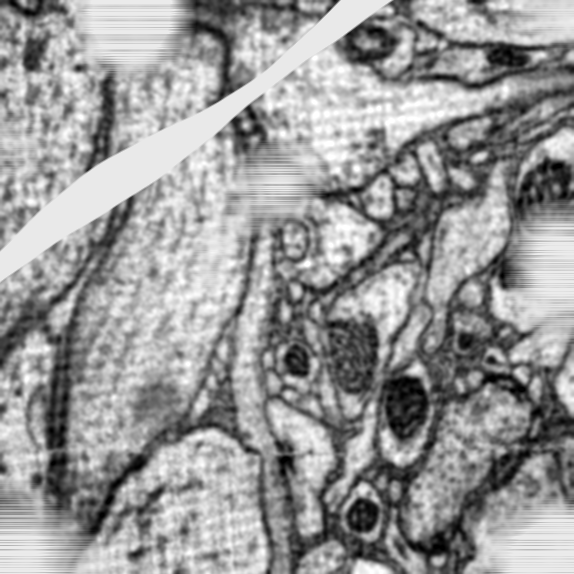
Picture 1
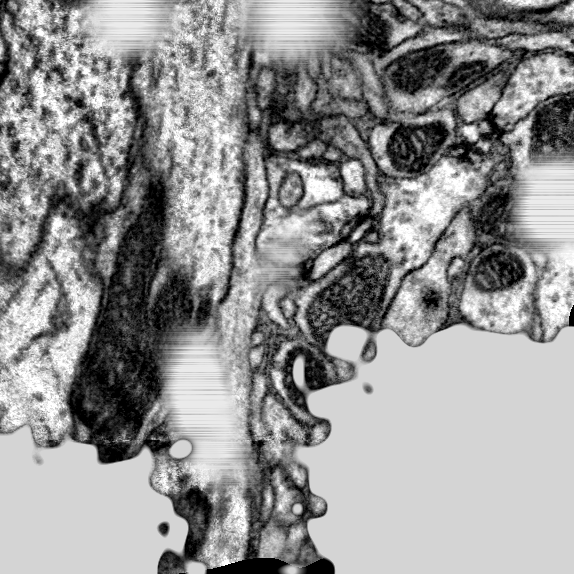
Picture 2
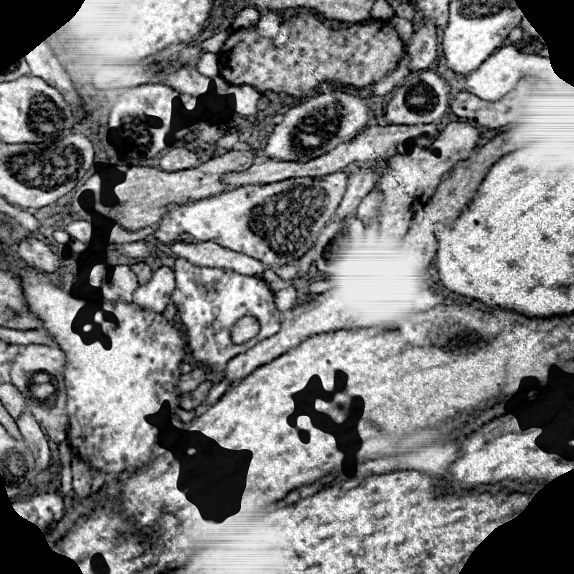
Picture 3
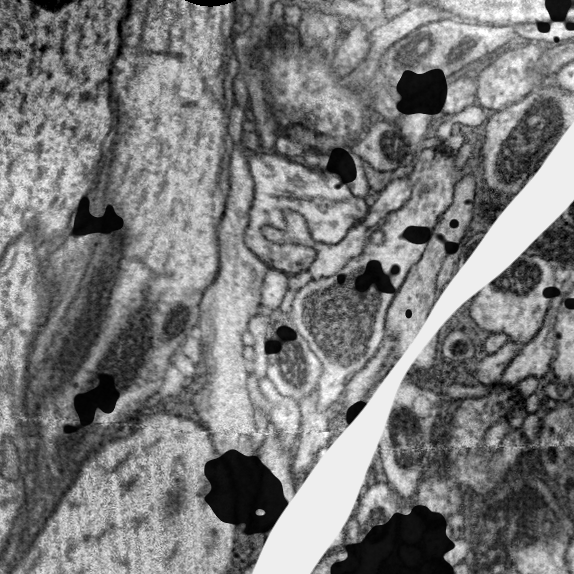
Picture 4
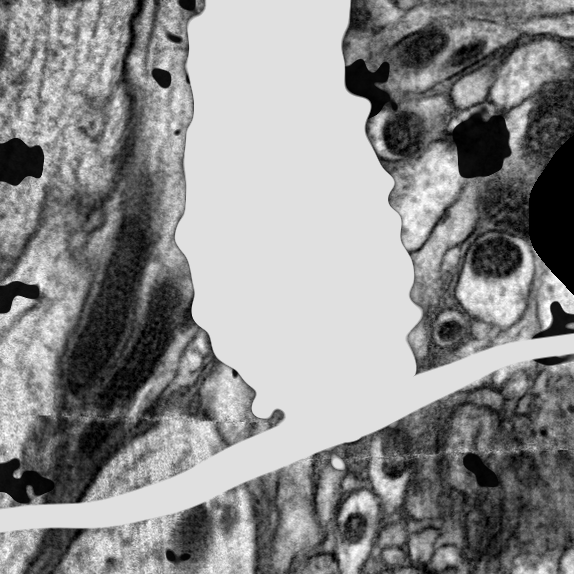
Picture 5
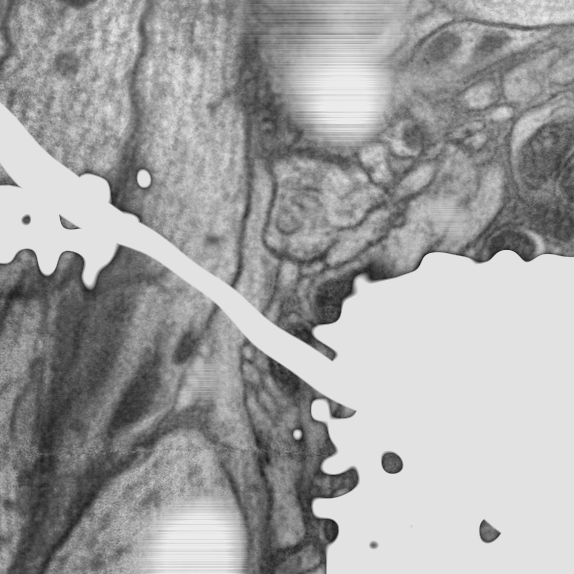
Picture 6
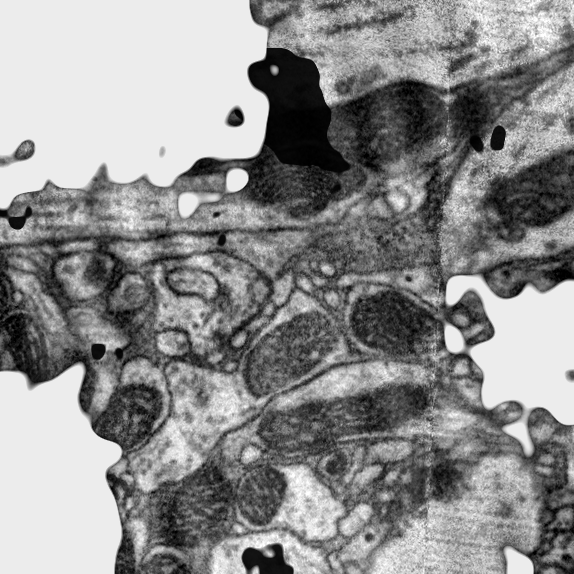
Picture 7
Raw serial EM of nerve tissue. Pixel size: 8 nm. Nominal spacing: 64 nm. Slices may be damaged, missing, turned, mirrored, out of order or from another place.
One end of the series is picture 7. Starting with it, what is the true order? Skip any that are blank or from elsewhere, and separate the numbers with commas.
7, 2, 5, 4, 6, 3, 1

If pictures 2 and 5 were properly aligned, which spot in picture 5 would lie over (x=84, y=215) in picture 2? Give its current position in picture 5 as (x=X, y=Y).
(x=80, y=202)

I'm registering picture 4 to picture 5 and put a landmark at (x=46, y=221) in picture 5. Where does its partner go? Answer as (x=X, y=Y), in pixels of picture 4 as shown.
(x=29, y=223)

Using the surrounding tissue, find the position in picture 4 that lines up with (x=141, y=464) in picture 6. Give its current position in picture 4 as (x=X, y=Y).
(x=128, y=439)

